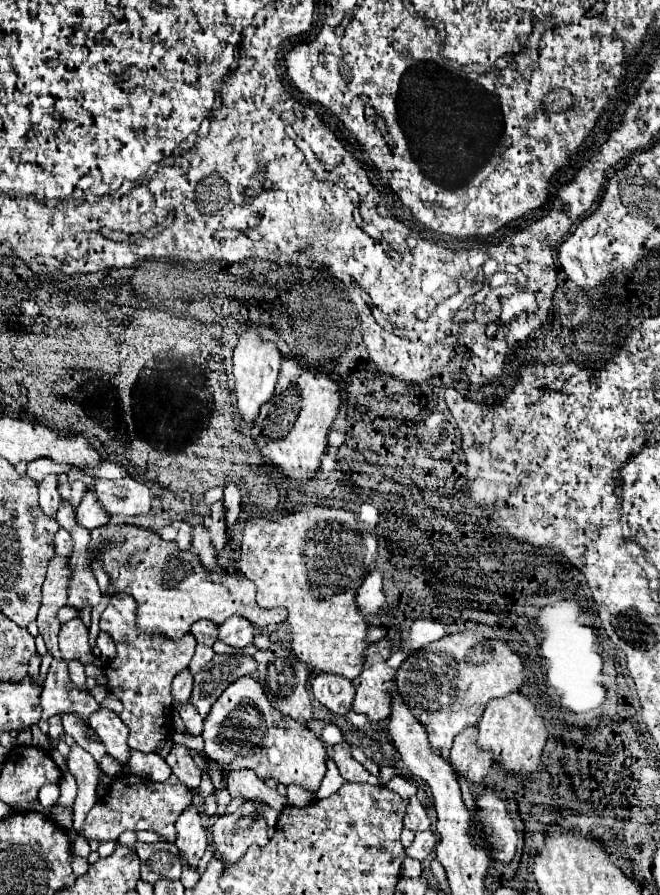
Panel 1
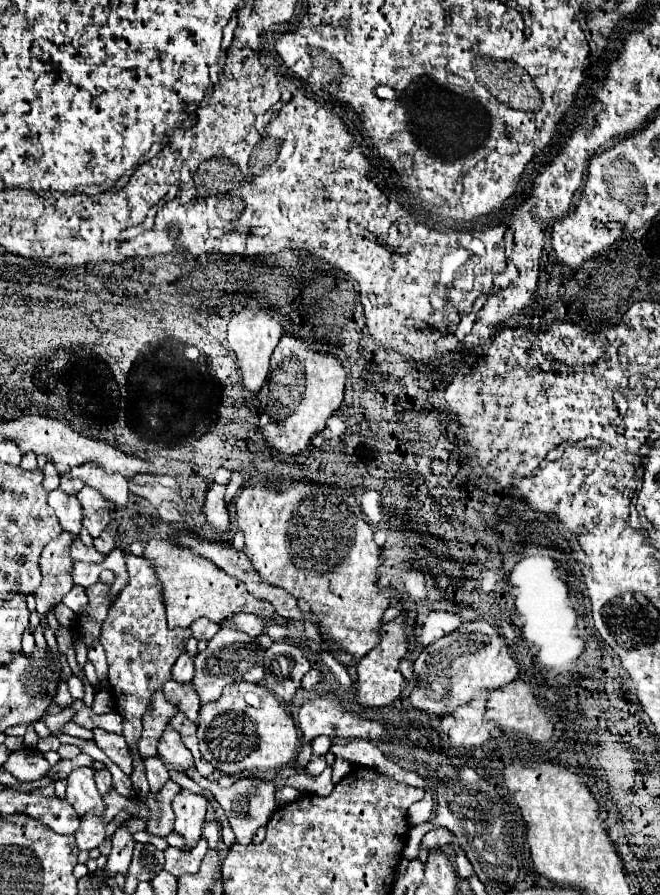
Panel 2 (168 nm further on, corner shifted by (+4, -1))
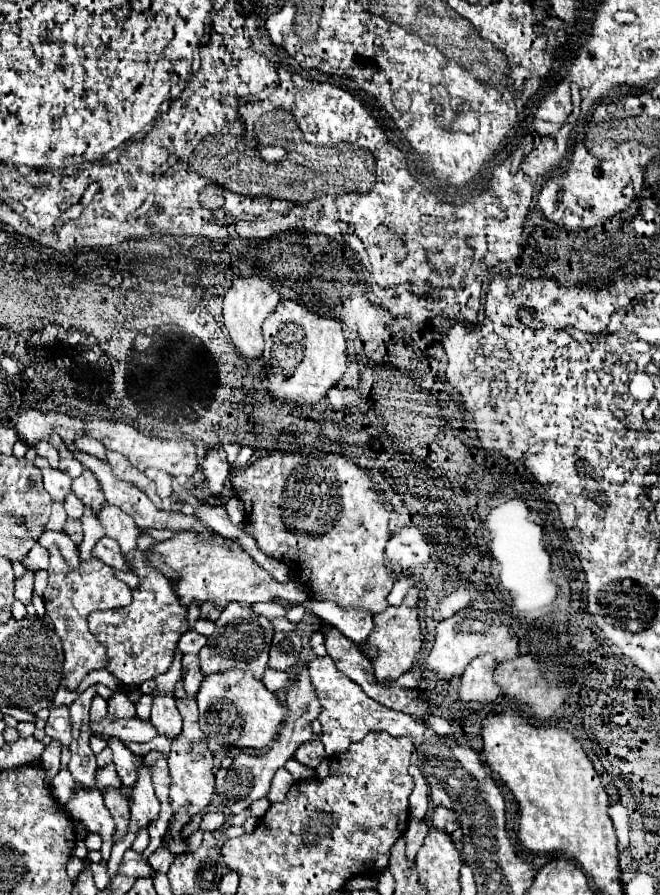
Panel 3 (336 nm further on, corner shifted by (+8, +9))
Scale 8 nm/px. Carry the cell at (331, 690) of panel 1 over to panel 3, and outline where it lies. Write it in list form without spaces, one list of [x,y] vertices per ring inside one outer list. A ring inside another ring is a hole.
[[[267,668],[263,672],[263,684],[271,690],[271,692],[277,692],[277,690],[283,690],[287,684],[289,684],[289,674],[287,672],[275,672],[271,668]]]

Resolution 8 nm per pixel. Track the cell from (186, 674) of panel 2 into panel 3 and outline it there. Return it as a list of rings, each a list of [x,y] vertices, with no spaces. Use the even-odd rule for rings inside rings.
[[[193,628],[187,630],[179,640],[179,648],[183,654],[189,654],[189,652],[197,654],[205,644],[207,644],[207,638],[203,634],[197,634]]]

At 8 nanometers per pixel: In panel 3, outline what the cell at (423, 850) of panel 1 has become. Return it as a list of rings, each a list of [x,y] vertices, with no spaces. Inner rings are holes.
[[[439,806],[433,810],[433,820],[431,820],[433,828],[437,830],[445,830],[445,832],[455,832],[457,830],[457,816],[453,810],[447,810],[445,806]]]

